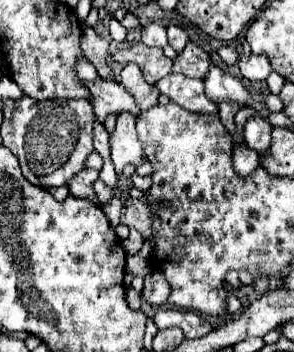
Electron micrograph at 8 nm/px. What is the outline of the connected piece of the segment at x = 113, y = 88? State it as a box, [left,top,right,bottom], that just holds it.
[85,80,141,124]

